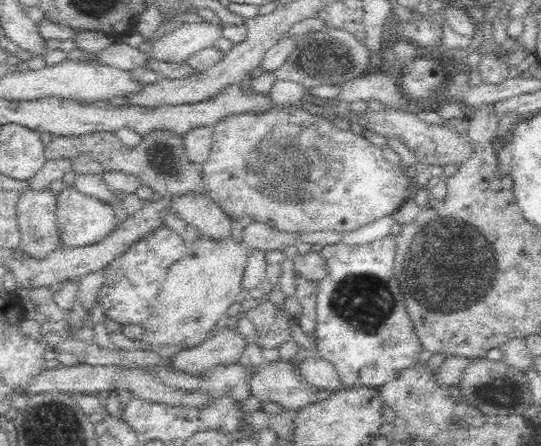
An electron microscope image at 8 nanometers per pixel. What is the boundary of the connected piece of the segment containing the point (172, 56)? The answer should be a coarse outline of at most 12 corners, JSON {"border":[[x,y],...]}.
{"border":[[188,23],[152,42],[147,55],[181,63],[212,46],[220,26]]}

